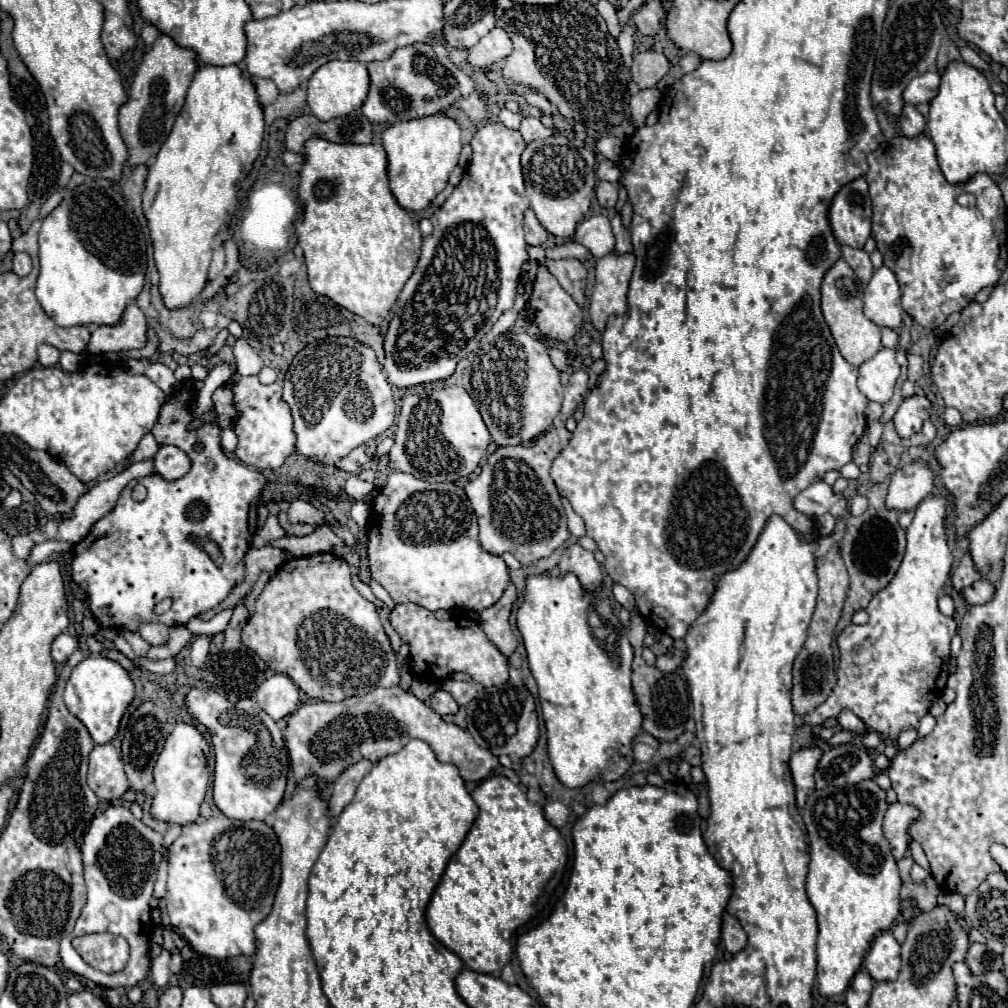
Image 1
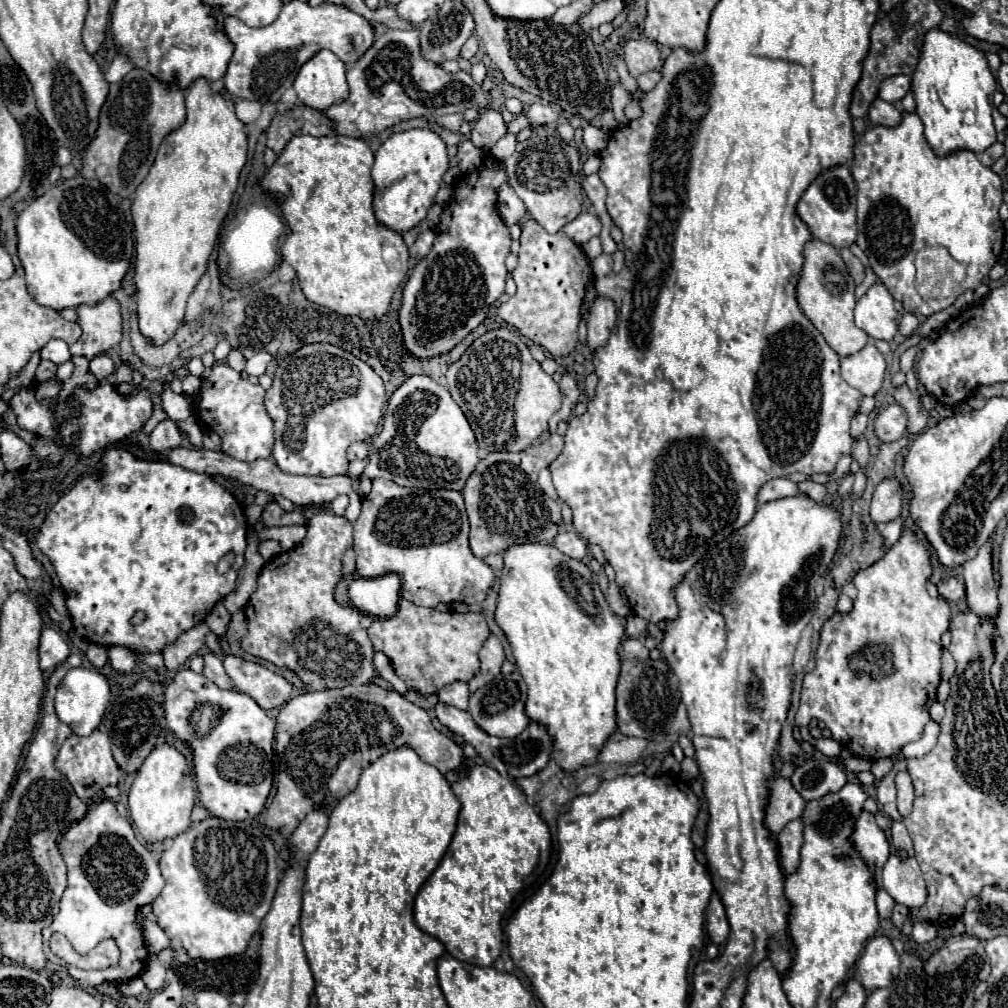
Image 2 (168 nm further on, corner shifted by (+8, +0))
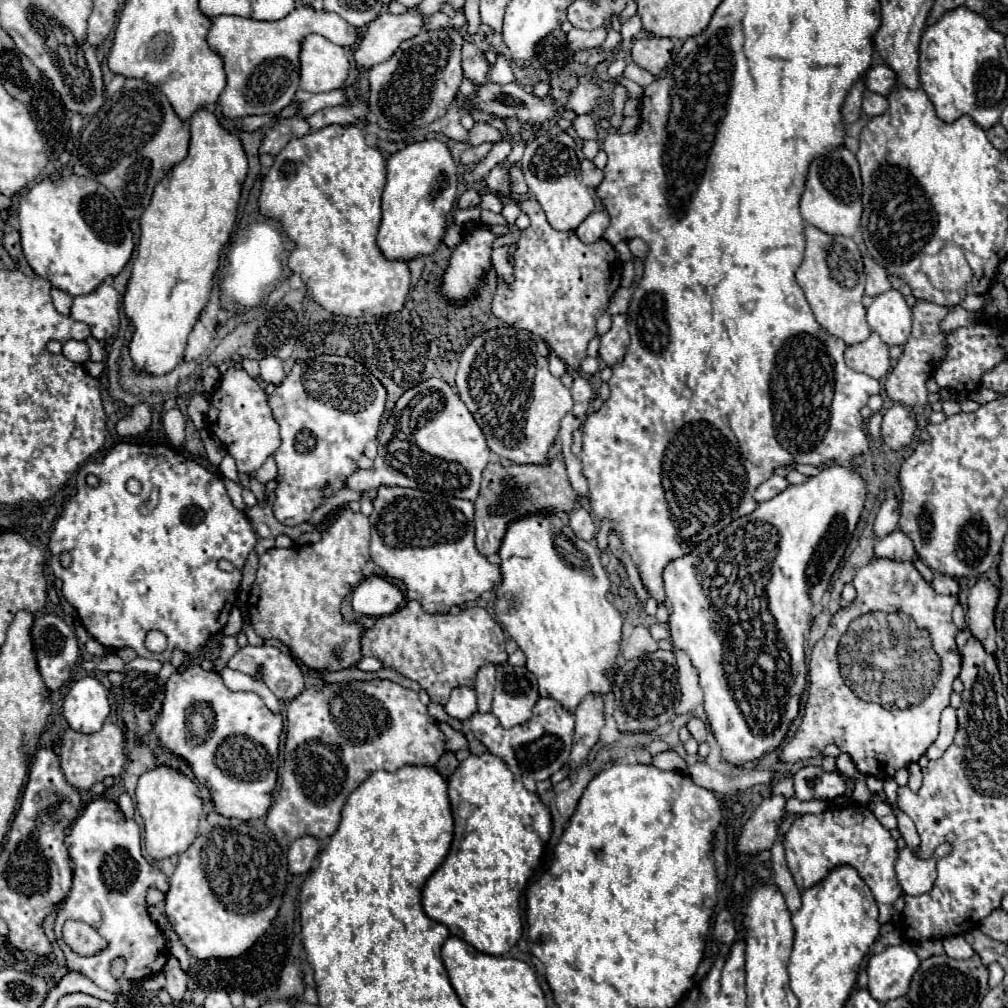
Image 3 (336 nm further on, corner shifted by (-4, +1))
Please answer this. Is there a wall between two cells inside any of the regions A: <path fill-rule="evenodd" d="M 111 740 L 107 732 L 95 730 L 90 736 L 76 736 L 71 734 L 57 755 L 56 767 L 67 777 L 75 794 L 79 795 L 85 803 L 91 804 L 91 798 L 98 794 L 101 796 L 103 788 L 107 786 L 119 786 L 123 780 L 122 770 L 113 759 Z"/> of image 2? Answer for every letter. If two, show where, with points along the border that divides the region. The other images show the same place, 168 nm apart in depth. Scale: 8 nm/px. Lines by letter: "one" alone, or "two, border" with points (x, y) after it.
A: one

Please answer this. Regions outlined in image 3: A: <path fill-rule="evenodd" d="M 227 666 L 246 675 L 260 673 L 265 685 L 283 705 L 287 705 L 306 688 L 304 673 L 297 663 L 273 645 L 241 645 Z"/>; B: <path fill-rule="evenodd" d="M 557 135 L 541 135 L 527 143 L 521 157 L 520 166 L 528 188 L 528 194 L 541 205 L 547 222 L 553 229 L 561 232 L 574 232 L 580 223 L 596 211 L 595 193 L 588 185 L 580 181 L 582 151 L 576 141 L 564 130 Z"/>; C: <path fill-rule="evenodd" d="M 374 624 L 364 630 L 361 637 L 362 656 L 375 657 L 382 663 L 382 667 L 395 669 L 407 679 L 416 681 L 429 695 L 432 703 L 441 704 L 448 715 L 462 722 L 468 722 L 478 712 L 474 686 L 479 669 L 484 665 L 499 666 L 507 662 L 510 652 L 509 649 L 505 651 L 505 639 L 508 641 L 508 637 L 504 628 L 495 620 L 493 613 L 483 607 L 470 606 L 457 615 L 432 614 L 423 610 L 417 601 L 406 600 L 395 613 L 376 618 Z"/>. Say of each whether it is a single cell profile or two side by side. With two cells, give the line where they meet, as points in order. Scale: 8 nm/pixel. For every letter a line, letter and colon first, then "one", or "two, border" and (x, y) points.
A: one
B: one
C: two, border (473, 688), (466, 686), (455, 687), (449, 693), (444, 706)

